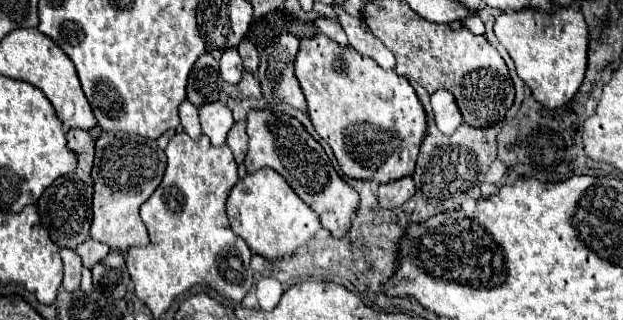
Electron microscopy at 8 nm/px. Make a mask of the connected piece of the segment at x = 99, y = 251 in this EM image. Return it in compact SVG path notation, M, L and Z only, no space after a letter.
M87 239L83 241L77 249L77 255L83 259L83 267L95 267L95 263L101 263L107 253L109 253L109 247L105 243L99 243L99 241L93 241L93 239Z

